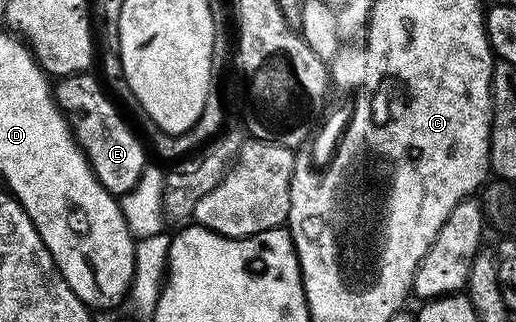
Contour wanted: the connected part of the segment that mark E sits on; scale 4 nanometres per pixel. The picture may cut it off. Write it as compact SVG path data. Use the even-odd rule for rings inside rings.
M89 72L71 73L56 85L56 100L67 114L75 113L72 128L83 153L90 159L90 168L110 193L121 195L135 187L148 164L142 141L126 126L126 121L106 98L102 85Z

